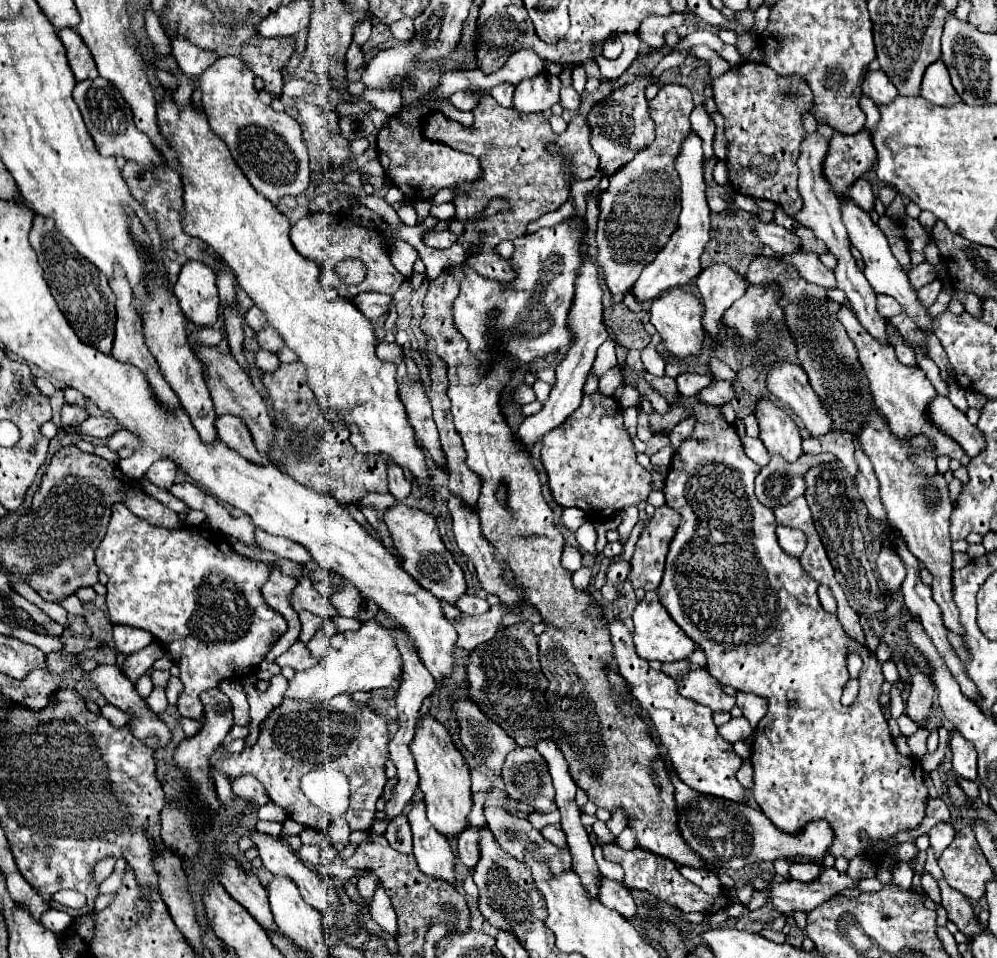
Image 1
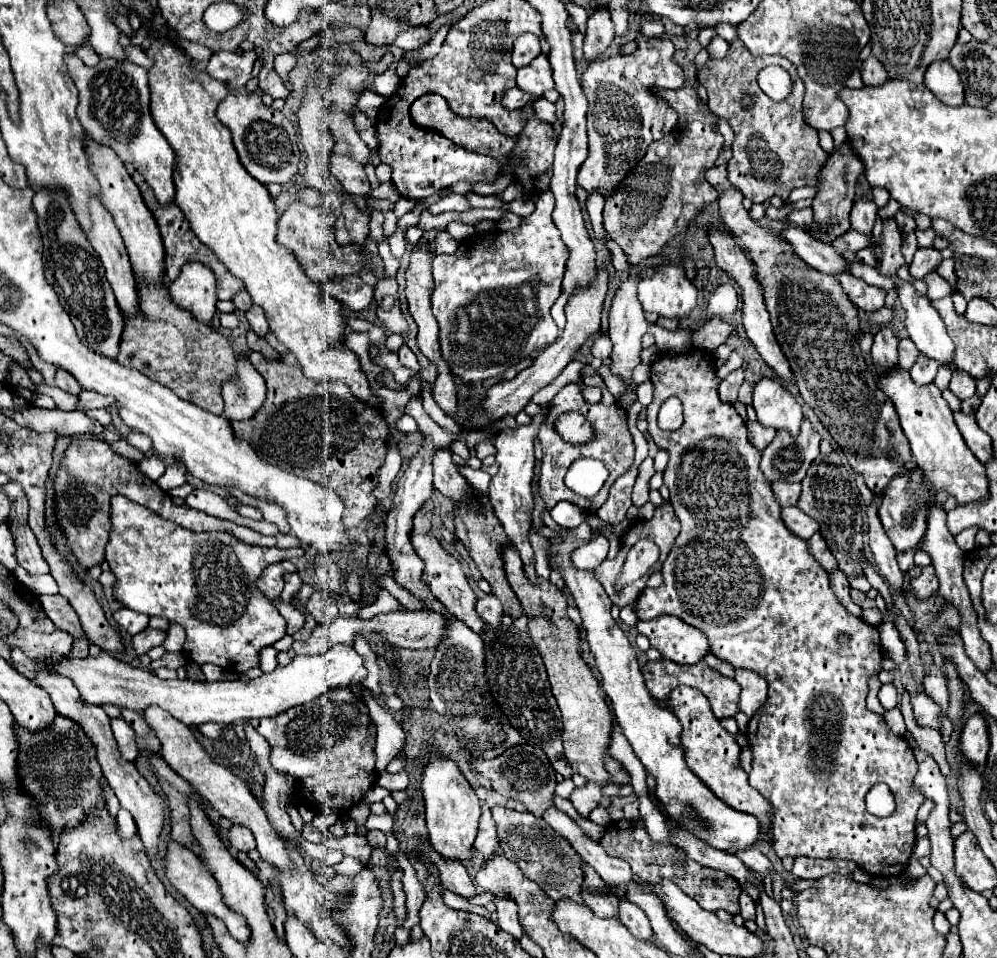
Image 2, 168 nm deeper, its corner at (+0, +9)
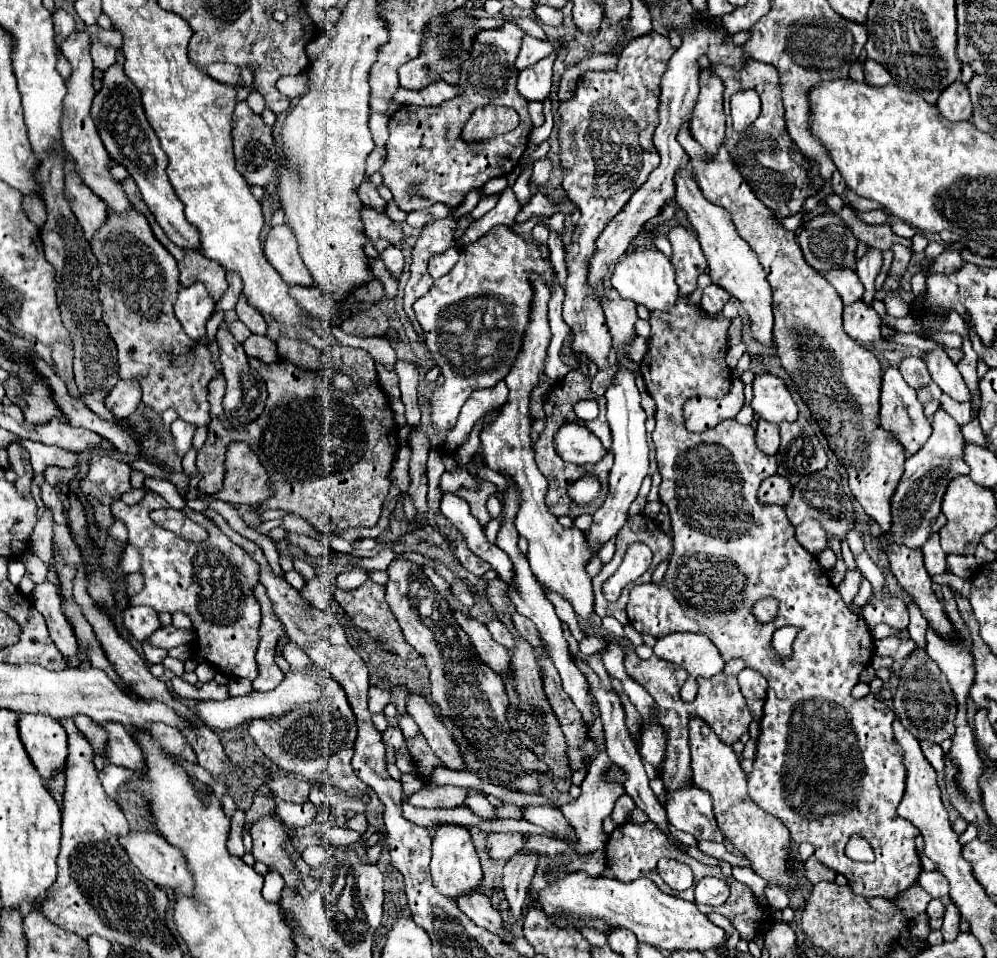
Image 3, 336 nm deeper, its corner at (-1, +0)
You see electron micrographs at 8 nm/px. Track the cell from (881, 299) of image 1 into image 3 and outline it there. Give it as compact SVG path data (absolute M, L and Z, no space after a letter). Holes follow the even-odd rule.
M862 300L844 308L844 332L854 342L876 342L880 340L880 318L874 308L866 308Z

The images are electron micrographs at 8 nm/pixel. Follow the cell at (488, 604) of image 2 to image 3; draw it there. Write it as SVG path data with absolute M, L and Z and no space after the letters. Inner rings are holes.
M492 620L492 622L488 622L486 626L488 626L492 638L494 638L498 644L506 646L506 650L514 650L514 648L516 648L516 640L514 640L514 636L510 634L510 630L508 630L502 622Z

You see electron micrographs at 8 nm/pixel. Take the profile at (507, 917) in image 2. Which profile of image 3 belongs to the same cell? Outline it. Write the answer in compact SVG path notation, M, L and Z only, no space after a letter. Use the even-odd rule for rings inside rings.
M518 852L514 854L506 866L504 866L504 894L510 904L512 916L522 916L528 900L528 890L532 876L538 866L538 854L536 852Z

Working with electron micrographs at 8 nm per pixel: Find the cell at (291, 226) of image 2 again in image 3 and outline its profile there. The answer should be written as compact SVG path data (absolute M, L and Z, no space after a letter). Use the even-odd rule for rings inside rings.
M288 226L270 228L262 250L266 260L276 268L286 284L314 286L308 268L304 268L304 262L296 252L296 238L292 236L292 230L288 230Z

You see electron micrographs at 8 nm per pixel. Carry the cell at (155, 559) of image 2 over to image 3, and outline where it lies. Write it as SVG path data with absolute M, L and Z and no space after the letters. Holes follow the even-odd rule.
M146 492L134 506L126 506L122 500L112 504L112 514L128 526L128 544L138 546L142 552L146 586L140 594L130 598L130 604L150 606L156 612L174 614L180 610L188 614L200 636L196 650L206 656L206 662L228 678L254 680L258 676L254 656L260 642L260 604L252 594L252 588L258 582L256 562L240 546L232 544L228 536L212 524L212 520L188 506L182 508L182 512L208 530L208 538L204 542L186 542L174 532L160 528L149 516L152 510L160 508L169 508L169 505L156 492Z

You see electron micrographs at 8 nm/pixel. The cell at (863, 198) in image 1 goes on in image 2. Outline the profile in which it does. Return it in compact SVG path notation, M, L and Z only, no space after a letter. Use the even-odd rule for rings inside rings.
M859 197L851 211L851 227L861 233L871 233L877 217L877 205L871 199Z

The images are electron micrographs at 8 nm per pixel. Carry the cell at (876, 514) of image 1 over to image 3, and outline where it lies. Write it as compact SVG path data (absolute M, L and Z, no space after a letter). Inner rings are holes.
M886 598L886 600L870 600L862 608L862 618L872 630L876 624L884 622L894 630L904 630L908 626L908 608L902 600Z

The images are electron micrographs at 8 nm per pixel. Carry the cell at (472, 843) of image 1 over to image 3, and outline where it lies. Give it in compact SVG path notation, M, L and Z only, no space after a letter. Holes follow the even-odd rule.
M500 832L500 834L490 834L486 838L488 842L488 852L492 854L492 858L504 858L508 860L510 856L514 856L516 852L520 852L520 848L524 848L526 836L520 832Z

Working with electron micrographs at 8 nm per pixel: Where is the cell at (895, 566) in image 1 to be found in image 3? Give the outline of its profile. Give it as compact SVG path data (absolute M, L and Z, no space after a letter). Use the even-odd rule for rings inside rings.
M938 410L932 418L932 428L932 436L920 448L920 452L906 460L906 472L892 498L892 530L886 538L912 548L920 548L928 540L928 524L940 514L940 504L950 482L960 476L968 476L970 472L968 464L964 462L966 442L962 438L960 424L946 412Z

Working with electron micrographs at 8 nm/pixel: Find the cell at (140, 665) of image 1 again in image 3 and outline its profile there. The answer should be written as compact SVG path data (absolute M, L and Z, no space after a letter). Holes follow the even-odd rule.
M170 624L170 626L158 628L158 632L150 636L150 640L154 646L170 650L170 648L180 646L180 644L194 644L196 642L196 630L194 628L192 630L180 630L180 628L174 628Z

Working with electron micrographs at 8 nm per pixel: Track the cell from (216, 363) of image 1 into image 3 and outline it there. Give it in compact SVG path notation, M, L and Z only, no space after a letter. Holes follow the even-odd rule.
M134 208L122 214L108 210L108 220L92 238L92 252L100 266L102 320L118 348L120 378L144 376L142 402L154 412L174 408L180 418L196 426L208 424L206 386L218 370L210 360L208 346L190 340L174 316L180 282L172 254L154 238L144 214Z

